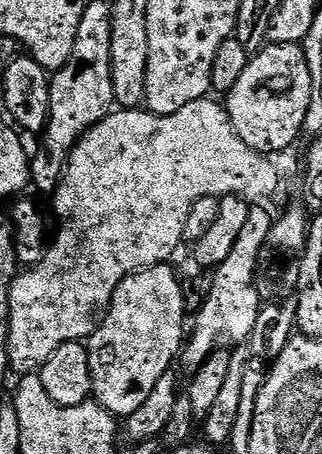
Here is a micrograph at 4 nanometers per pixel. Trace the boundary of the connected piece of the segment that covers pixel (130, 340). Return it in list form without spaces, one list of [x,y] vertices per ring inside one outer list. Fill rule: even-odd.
[[[171,264],[150,266],[121,280],[121,284],[113,292],[110,306],[106,307],[101,321],[86,343],[94,401],[104,406],[116,419],[126,420],[133,412],[137,412],[137,408],[141,408],[141,404],[145,404],[145,400],[149,400],[149,392],[157,388],[162,378],[168,377],[170,370],[167,369],[174,362],[176,365],[185,345],[183,321],[188,321],[189,313],[185,300],[182,299],[180,275],[175,275],[173,267]]]

